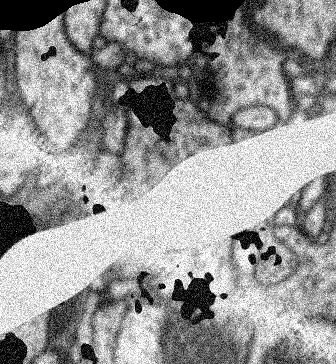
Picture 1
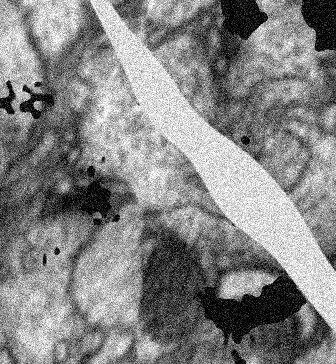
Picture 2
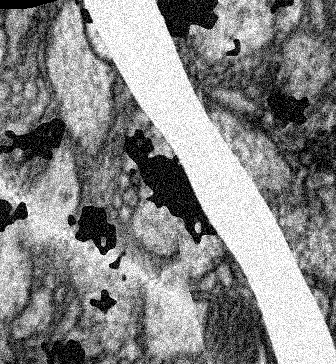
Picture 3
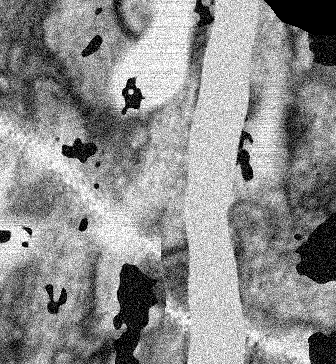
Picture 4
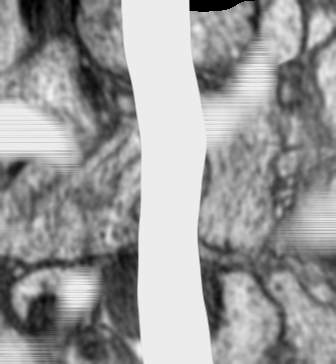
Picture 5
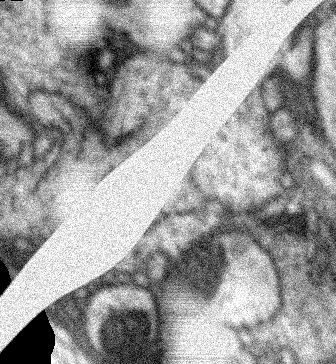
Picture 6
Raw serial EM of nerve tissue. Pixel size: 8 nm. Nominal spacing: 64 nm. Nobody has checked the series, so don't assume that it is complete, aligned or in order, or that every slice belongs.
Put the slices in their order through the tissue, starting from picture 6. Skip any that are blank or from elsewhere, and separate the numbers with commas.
6, 2, 1, 5, 4, 3

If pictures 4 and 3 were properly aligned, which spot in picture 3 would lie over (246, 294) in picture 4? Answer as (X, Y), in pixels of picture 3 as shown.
(245, 290)

